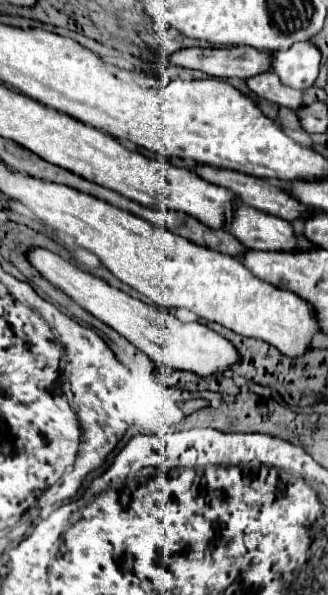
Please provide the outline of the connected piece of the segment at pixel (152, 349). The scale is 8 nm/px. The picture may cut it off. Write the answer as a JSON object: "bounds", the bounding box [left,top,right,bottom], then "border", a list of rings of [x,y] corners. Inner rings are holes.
{"bounds":[28,248,240,376],"border":[[[32,248],[28,252],[28,260],[46,280],[52,280],[56,288],[66,292],[76,304],[114,328],[118,334],[122,334],[128,342],[148,354],[156,364],[164,364],[174,370],[194,372],[198,376],[220,376],[224,370],[240,362],[240,354],[236,352],[234,344],[204,324],[180,322],[176,316],[160,310],[158,306],[144,304],[124,294],[122,290],[112,288],[108,282],[76,268],[74,264],[62,260],[58,254],[46,248]]]}

